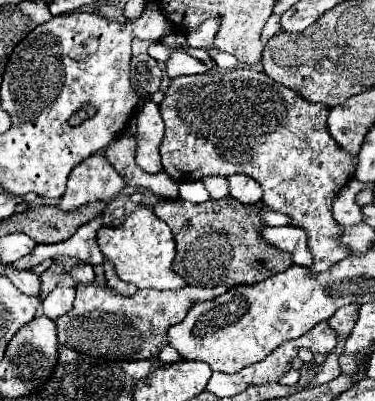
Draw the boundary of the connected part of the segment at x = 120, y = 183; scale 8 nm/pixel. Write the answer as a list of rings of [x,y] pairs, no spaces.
[[[104,154],[80,162],[68,178],[68,188],[58,204],[60,210],[76,210],[94,200],[110,200],[126,188],[126,180]]]

